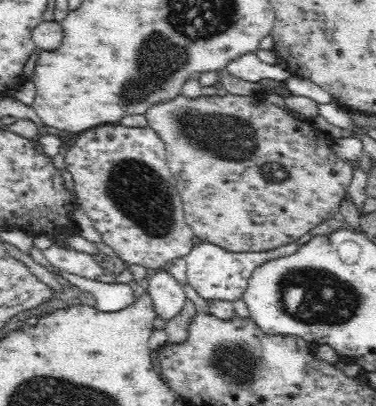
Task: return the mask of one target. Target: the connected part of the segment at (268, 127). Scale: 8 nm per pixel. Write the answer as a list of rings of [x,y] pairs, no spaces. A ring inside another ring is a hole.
[[[218,87],[202,97],[180,95],[155,103],[145,116],[149,128],[163,140],[187,223],[202,241],[230,252],[266,252],[294,241],[306,241],[311,238],[312,229],[323,221],[339,218],[339,208],[352,180],[350,162],[336,156],[332,144],[320,146],[318,132],[302,126],[308,118],[299,116],[278,99],[264,93],[231,94]],[[252,178],[256,180],[254,184],[250,184]]]

